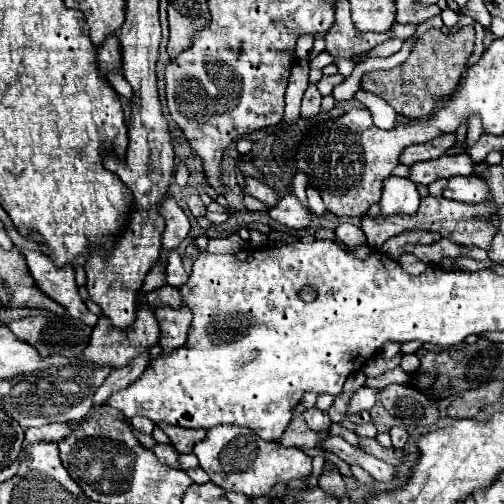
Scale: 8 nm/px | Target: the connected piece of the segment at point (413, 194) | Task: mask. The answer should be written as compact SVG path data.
M387 177L383 181L383 197L381 197L381 215L413 215L419 207L419 193L415 183L401 177Z

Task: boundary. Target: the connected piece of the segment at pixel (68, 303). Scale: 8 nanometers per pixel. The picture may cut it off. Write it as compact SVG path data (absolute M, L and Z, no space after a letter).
M23 251L29 271L33 279L37 281L39 289L43 289L45 295L49 295L53 301L61 303L67 313L75 319L81 319L85 325L93 327L97 323L97 315L93 315L83 299L77 293L77 283L75 283L75 271L71 265L57 267L49 257L37 251Z

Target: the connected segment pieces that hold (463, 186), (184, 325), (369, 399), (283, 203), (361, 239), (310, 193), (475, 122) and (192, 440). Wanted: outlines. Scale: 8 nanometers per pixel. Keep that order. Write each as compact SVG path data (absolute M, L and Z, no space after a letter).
M479 175L451 177L443 191L443 197L461 203L485 203L493 199L487 181L483 181L483 177Z
M185 301L181 303L179 309L173 309L169 305L157 307L155 317L157 317L159 327L161 327L159 343L163 347L163 353L171 353L175 347L181 347L187 341L187 331L189 331L193 313L185 305Z
M373 387L359 389L359 391L353 395L353 399L351 399L351 405L349 405L349 413L347 413L347 417L349 417L351 413L359 413L359 411L363 411L363 409L373 407L375 395L377 395L379 391L381 391L381 389L373 389Z
M291 193L285 195L279 201L279 205L273 207L273 209L275 209L273 211L275 215L271 219L279 221L279 223L283 223L283 225L287 225L291 229L303 229L303 227L307 227L311 223L311 217L313 217L313 213L307 211L301 205L301 201L295 195L291 195Z
M341 223L337 229L335 229L335 235L337 239L341 239L349 249L355 249L359 245L367 245L367 239L363 234L363 231L357 227L357 225L351 225L351 223Z
M307 187L307 197L309 197L309 207L311 207L311 211L315 213L315 215L325 215L325 203L323 203L323 199L321 199L321 195L317 193L317 189L311 189L311 187Z
M475 113L475 115L471 115L471 119L469 119L469 127L467 127L467 143L473 145L481 135L483 135L481 117Z
M159 425L159 429L163 429L167 433L167 437L171 439L171 445L179 453L191 453L195 443L203 441L207 435L205 429L185 429L185 427L177 427L177 425Z

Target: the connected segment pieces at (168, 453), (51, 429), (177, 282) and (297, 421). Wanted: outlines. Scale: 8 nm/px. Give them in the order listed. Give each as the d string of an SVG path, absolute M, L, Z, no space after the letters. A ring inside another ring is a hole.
M155 445L153 453L157 455L157 459L167 465L167 467L173 467L173 469L181 469L179 465L179 453L171 447L171 445Z
M49 423L49 425L43 425L43 427L31 427L31 429L25 429L25 445L29 443L35 443L35 441L59 441L63 439L71 429L75 427L75 423Z
M169 251L167 253L167 267L165 267L165 275L167 275L167 283L173 287L181 287L187 281L187 273L183 269L183 261L179 251Z
M295 417L285 429L281 443L287 447L317 447L317 433L311 431L301 417Z

